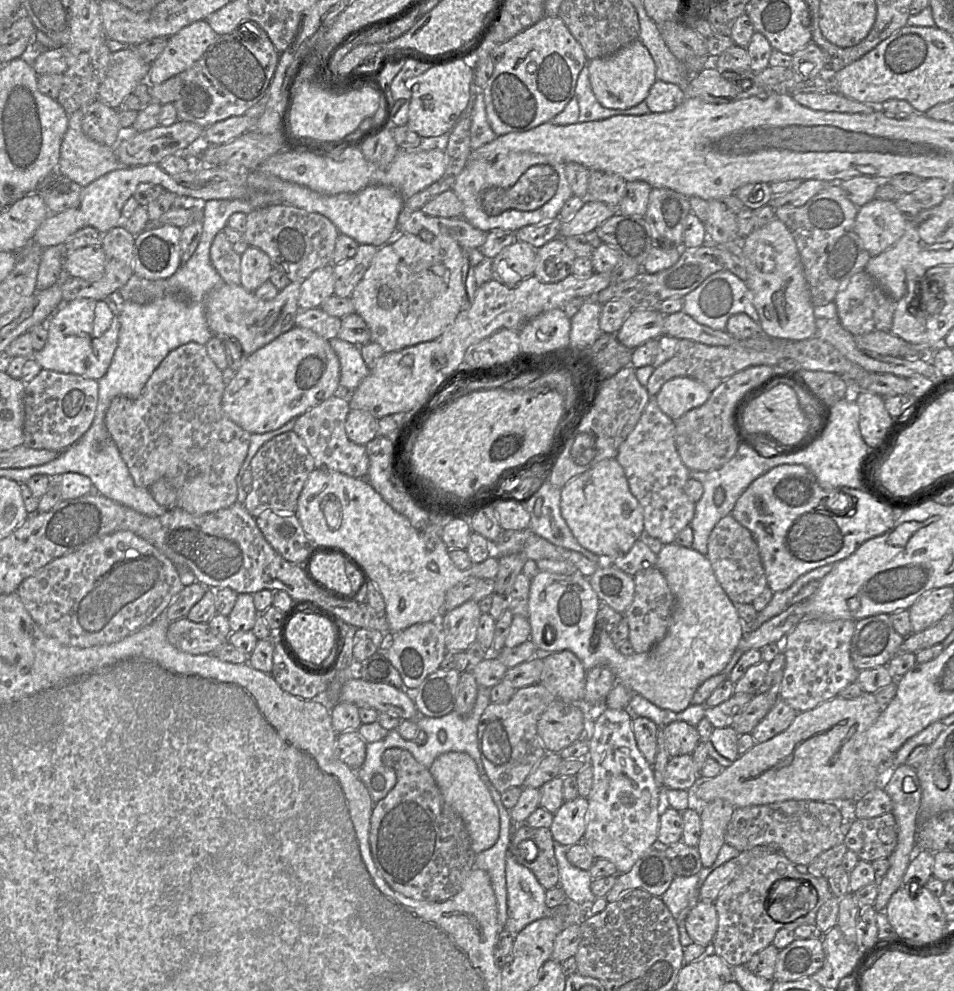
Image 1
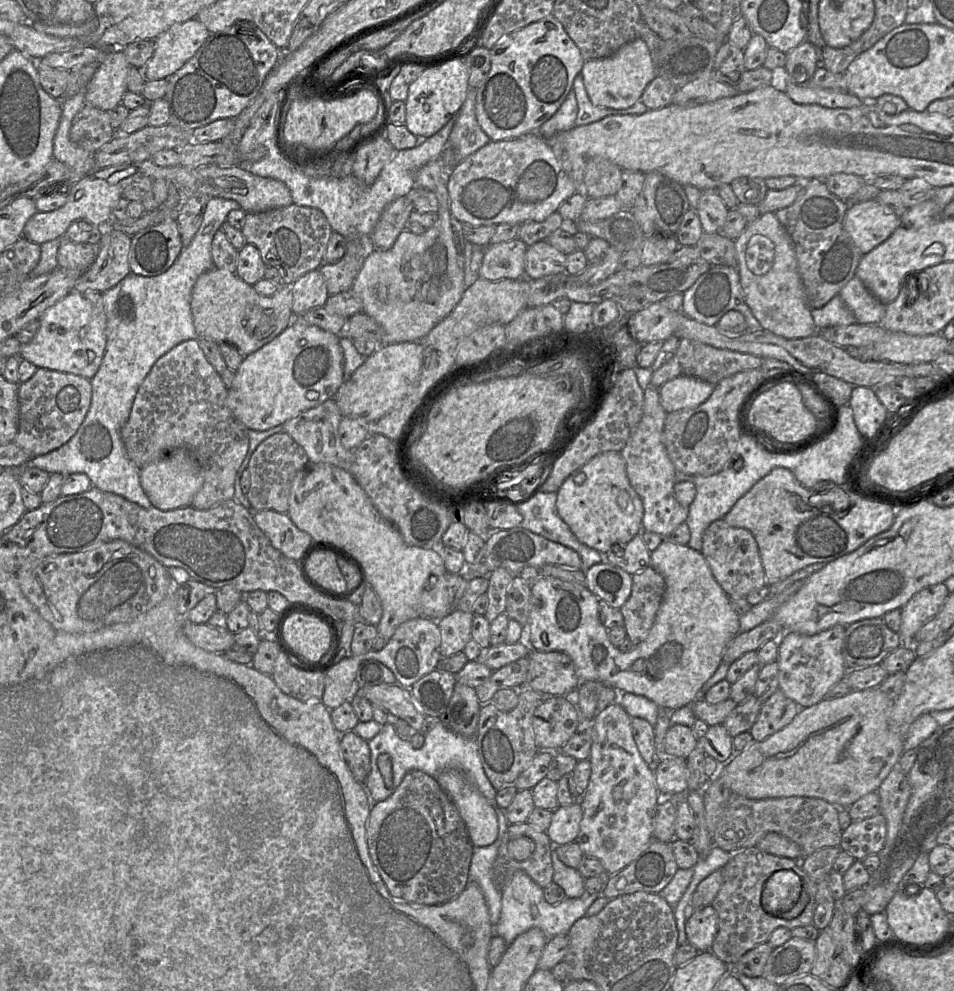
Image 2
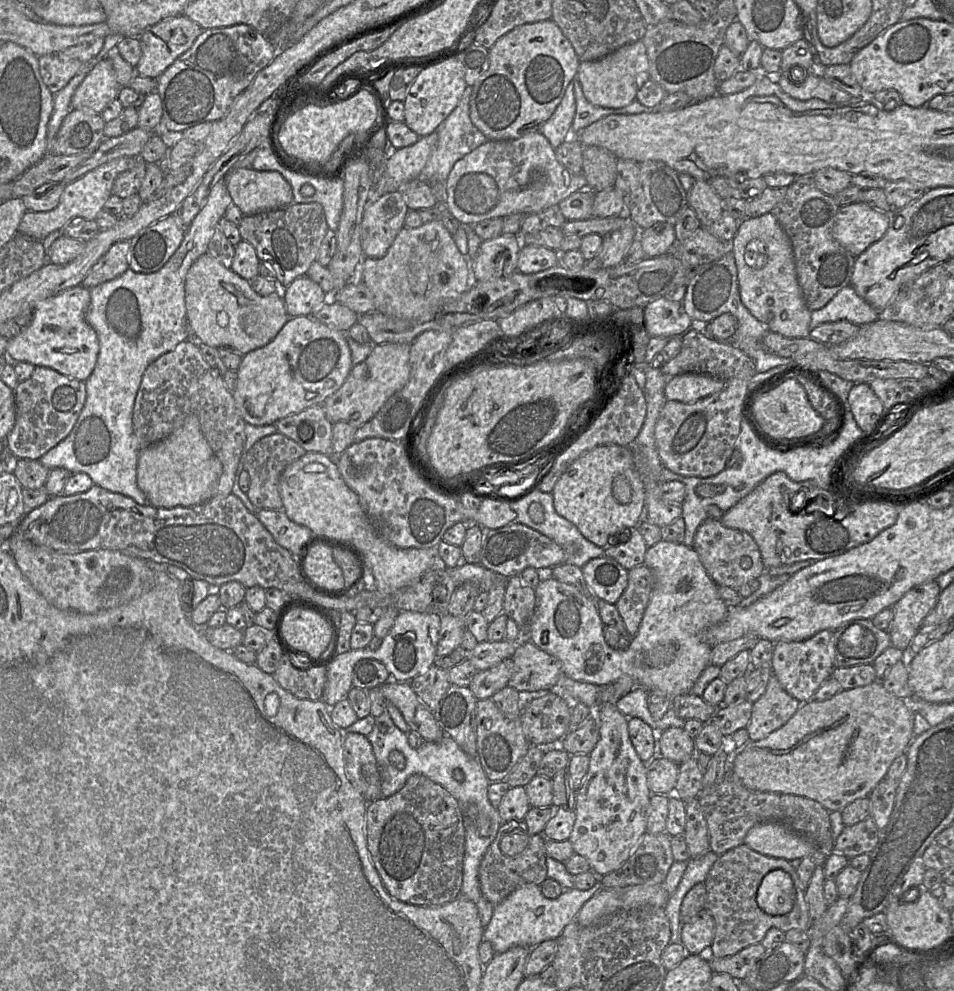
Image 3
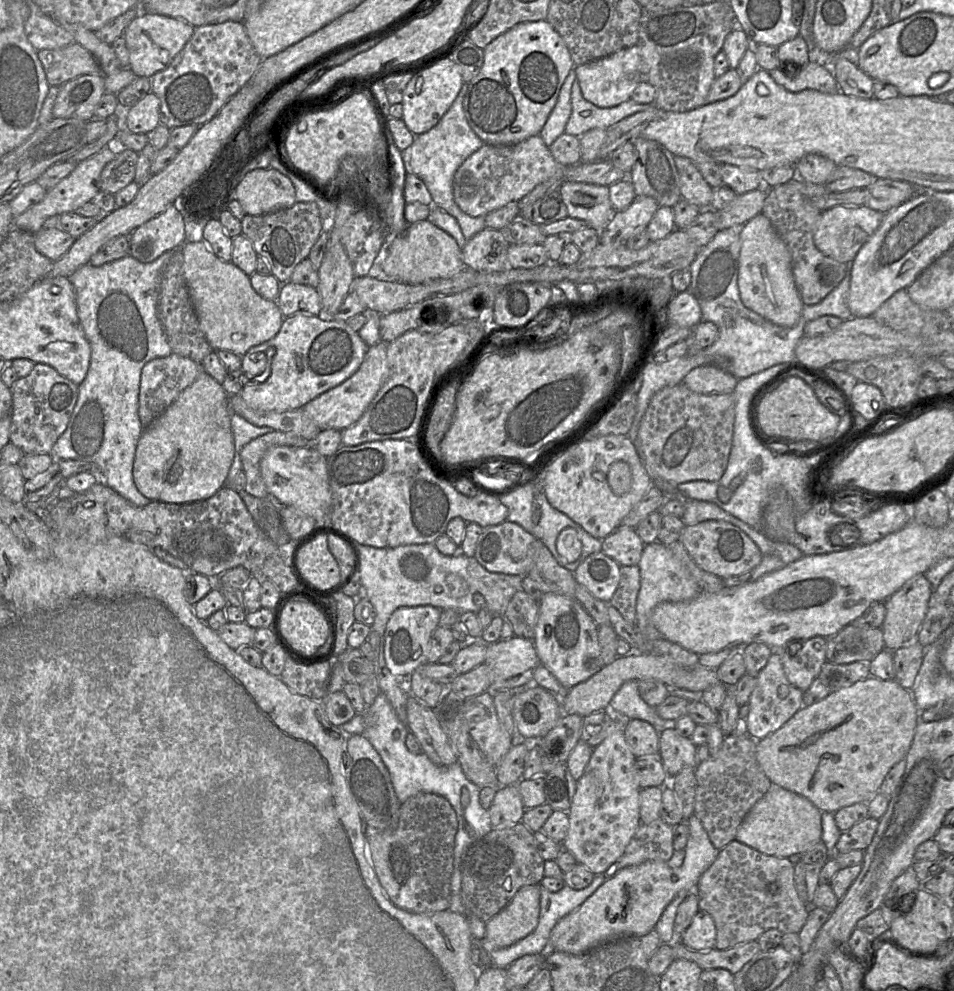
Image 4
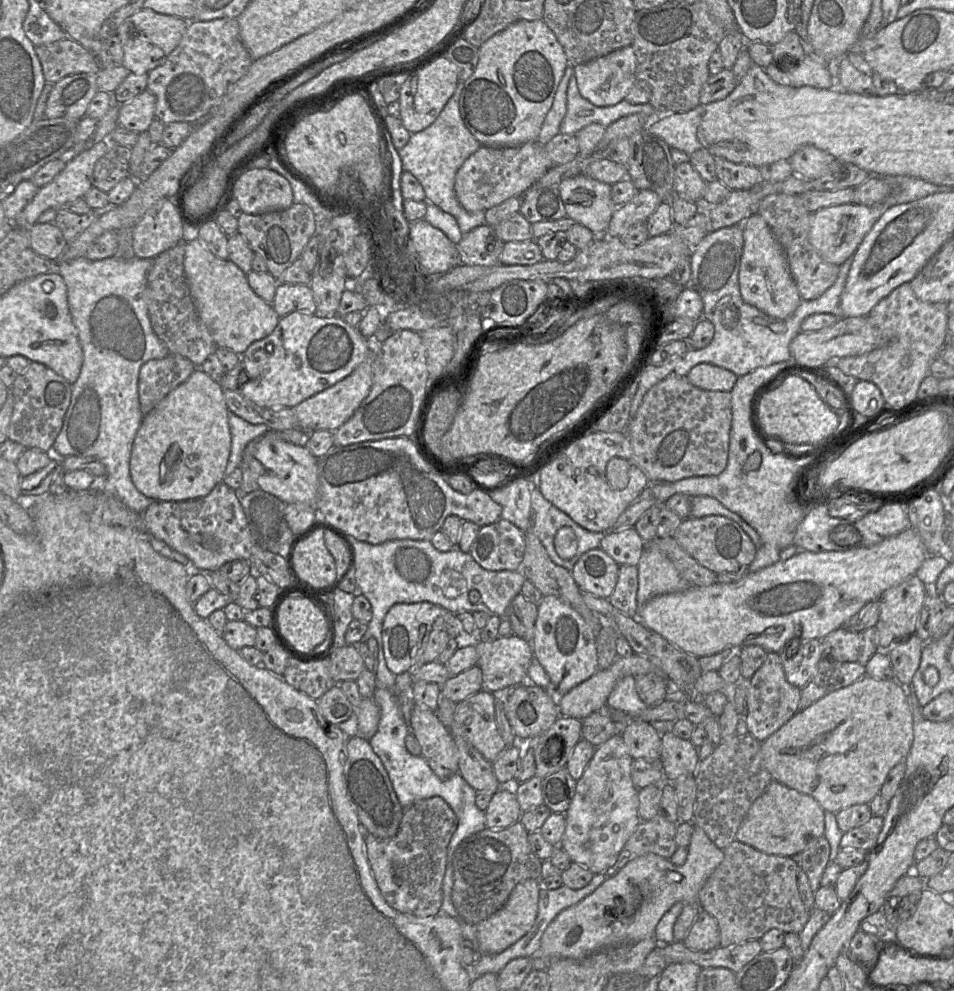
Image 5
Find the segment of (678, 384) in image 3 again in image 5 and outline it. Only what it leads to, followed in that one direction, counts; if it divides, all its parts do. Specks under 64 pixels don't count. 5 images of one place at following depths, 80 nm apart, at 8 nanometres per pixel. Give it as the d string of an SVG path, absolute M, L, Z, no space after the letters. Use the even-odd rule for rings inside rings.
M699 363L690 369L686 378L693 386L702 390L730 392L738 376L725 368Z

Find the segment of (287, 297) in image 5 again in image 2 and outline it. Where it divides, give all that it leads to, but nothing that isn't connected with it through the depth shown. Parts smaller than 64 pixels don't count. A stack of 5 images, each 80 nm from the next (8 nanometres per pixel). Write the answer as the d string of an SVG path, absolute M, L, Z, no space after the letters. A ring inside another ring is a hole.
M316 269L300 277L292 284L292 312L295 317L319 307L324 307L329 298L321 272Z

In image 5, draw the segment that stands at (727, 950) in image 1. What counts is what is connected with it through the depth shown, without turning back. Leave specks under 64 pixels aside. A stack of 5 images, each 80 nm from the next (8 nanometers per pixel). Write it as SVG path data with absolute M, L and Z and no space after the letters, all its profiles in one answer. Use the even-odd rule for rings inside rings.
M737 840L723 849L724 858L698 894L701 910L714 917L720 931L719 947L759 940L771 929L799 934L809 919L797 888L796 860L769 855Z

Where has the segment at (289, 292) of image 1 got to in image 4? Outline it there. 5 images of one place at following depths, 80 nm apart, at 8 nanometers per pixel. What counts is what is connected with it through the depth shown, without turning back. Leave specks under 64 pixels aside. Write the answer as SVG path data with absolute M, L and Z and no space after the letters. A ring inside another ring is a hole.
M186 241L179 249L183 255L183 278L199 328L212 350L243 356L250 348L277 335L285 317L276 300L267 300L256 293L250 276L231 261L219 259L204 241Z

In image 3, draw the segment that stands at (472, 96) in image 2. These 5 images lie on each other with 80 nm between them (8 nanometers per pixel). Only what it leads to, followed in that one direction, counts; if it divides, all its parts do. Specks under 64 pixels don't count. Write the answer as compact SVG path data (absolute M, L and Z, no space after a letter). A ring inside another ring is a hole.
M472 86L465 88L457 106L435 130L438 134L438 140L422 172L422 179L427 182L445 183L454 164L488 140L470 119L469 100L471 91Z

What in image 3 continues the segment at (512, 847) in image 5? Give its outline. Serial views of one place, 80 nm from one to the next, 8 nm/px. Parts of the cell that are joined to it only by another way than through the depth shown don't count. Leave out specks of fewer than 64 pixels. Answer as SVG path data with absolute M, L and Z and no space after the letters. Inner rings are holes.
M524 820L503 822L499 826L496 837L486 849L479 865L478 881L482 896L496 906L523 884L533 883L540 886L547 878L545 842L546 838L543 834L531 834L529 832ZM509 834L525 834L529 839L527 847L513 857L503 854L500 848L502 838Z

